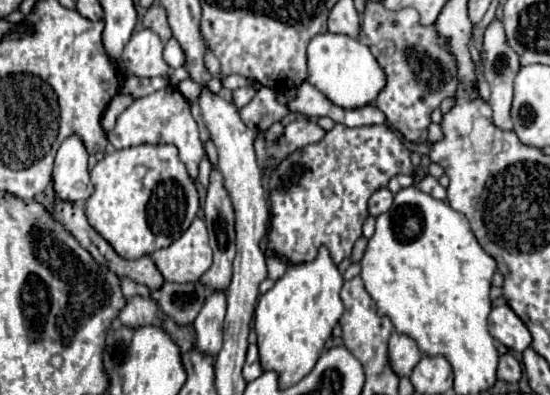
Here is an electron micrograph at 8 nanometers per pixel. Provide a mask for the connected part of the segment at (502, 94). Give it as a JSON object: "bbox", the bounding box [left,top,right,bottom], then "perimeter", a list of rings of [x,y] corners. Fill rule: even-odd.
{"bbox":[479,19,521,131],"perimeter":[[[493,19],[487,29],[485,29],[485,35],[483,35],[483,47],[479,51],[481,59],[479,59],[479,69],[483,71],[483,77],[485,81],[489,83],[489,89],[491,89],[491,97],[489,97],[489,105],[493,109],[493,123],[505,131],[511,131],[513,129],[513,123],[511,123],[511,115],[509,115],[509,109],[511,109],[511,95],[513,95],[513,79],[515,75],[519,73],[521,65],[519,65],[519,57],[517,53],[507,45],[507,37],[505,37],[505,29],[503,29],[503,23],[499,19]]]}

